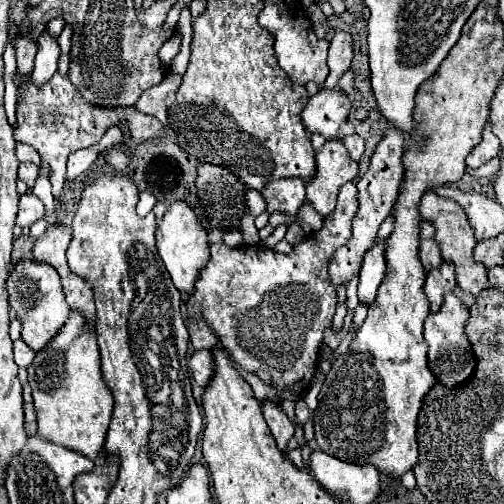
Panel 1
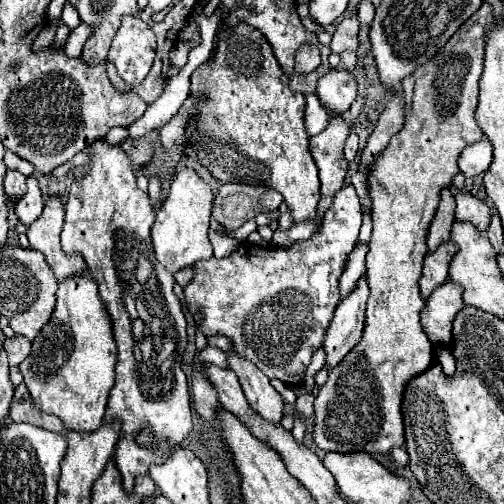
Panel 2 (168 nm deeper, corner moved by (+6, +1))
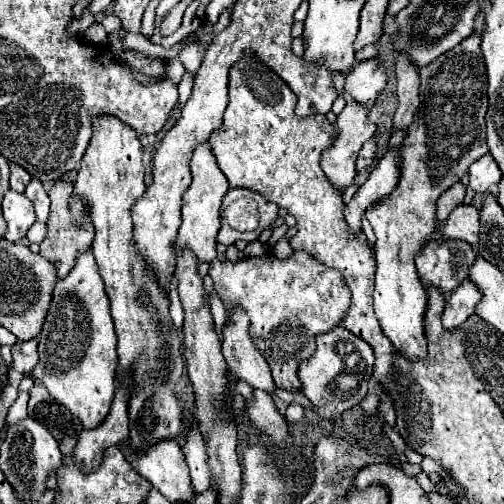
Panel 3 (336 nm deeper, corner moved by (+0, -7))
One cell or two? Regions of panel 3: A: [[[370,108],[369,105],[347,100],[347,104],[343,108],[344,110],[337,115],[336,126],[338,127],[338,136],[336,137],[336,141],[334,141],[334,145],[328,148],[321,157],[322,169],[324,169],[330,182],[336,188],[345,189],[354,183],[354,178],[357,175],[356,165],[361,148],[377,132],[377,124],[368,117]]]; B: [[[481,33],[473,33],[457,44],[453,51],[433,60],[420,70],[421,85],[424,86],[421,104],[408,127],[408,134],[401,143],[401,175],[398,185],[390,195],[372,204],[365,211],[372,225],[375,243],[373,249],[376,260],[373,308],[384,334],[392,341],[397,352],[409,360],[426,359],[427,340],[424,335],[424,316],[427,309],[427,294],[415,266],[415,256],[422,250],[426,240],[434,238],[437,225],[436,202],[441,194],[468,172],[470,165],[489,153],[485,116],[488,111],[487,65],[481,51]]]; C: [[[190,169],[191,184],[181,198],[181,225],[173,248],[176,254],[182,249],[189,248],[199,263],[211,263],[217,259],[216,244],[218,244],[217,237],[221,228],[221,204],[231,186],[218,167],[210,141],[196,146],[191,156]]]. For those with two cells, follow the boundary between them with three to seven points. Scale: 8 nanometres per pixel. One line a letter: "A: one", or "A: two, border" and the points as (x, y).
A: one
B: one
C: one

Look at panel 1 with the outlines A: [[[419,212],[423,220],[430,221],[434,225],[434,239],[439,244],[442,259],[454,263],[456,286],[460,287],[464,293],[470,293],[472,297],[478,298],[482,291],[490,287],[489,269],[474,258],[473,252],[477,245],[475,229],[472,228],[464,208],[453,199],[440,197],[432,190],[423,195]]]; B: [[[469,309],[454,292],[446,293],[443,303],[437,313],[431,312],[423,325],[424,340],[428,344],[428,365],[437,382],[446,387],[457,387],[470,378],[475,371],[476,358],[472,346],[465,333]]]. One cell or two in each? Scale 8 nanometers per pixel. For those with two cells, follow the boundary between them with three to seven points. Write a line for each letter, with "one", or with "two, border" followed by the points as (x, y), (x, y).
A: one
B: one

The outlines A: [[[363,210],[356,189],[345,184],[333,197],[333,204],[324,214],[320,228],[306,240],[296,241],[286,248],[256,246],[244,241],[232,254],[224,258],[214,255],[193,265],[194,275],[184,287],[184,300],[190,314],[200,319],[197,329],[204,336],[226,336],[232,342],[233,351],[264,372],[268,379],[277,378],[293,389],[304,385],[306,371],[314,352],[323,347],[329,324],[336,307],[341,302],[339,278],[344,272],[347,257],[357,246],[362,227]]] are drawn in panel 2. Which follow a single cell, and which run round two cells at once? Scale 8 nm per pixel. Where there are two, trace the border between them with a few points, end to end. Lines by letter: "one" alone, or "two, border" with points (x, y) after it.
A: one

